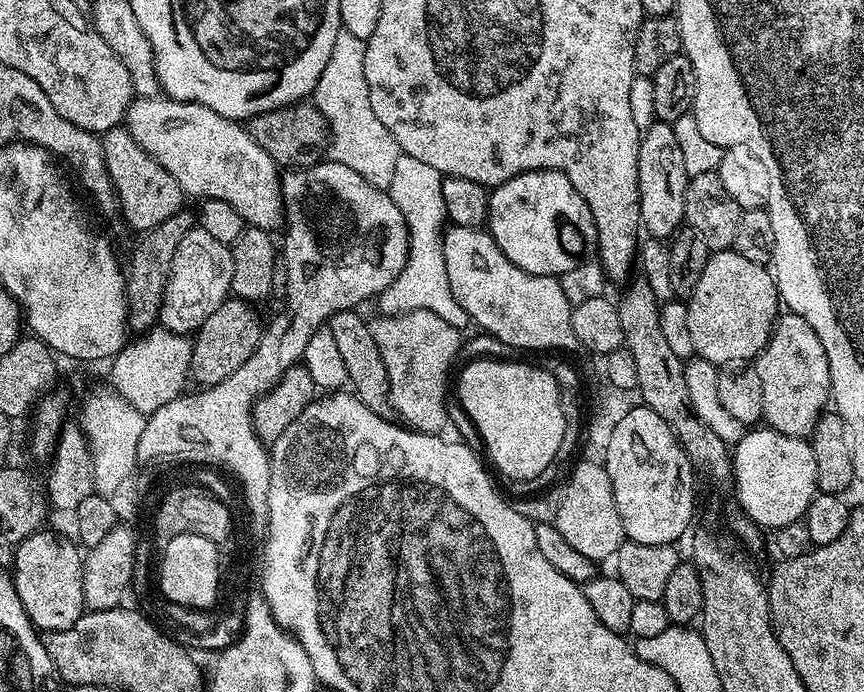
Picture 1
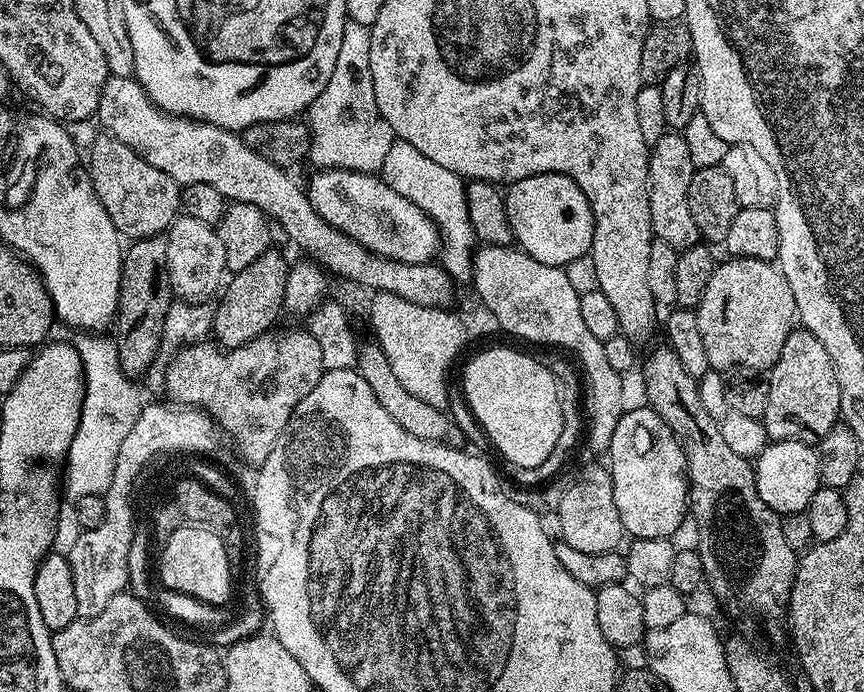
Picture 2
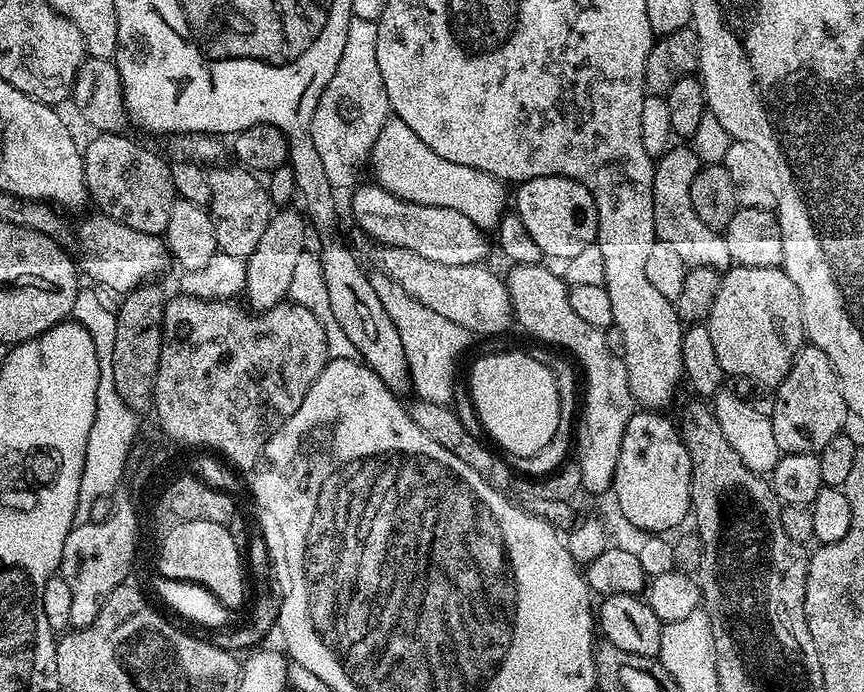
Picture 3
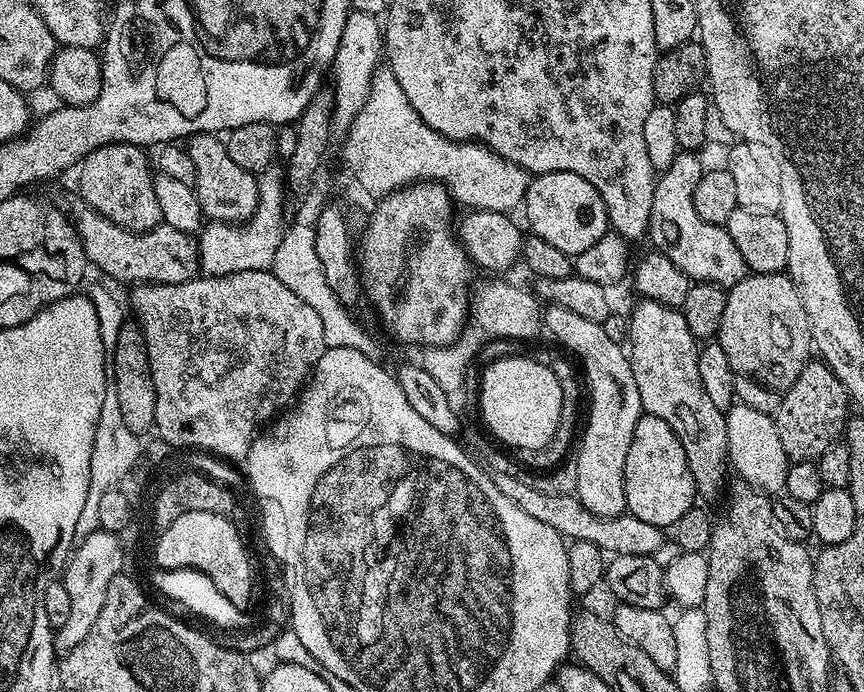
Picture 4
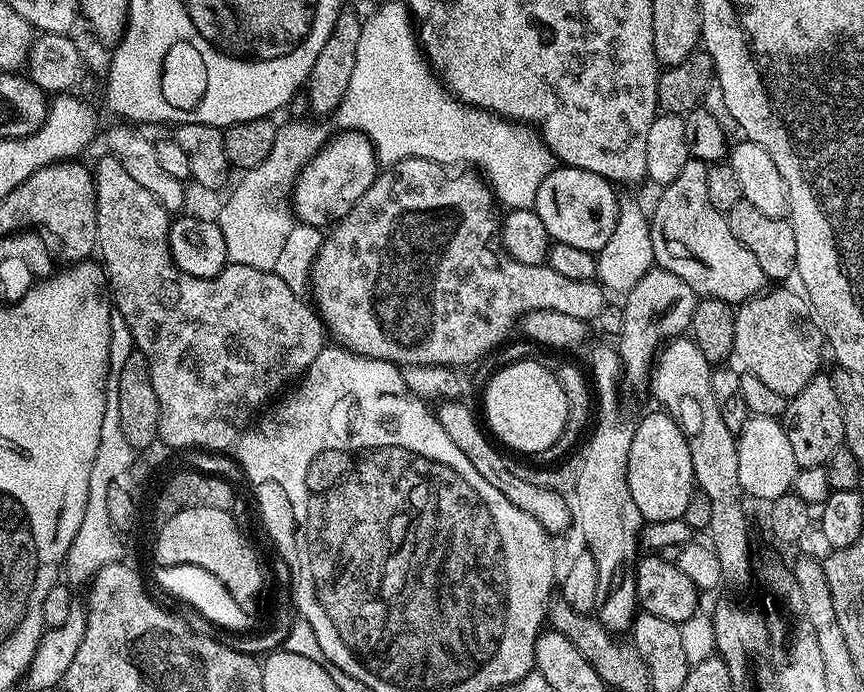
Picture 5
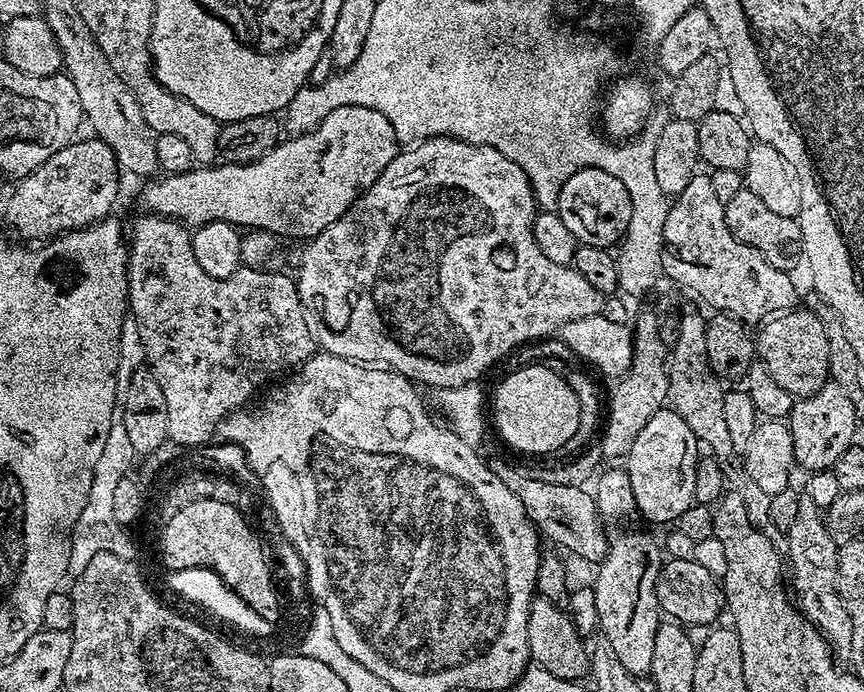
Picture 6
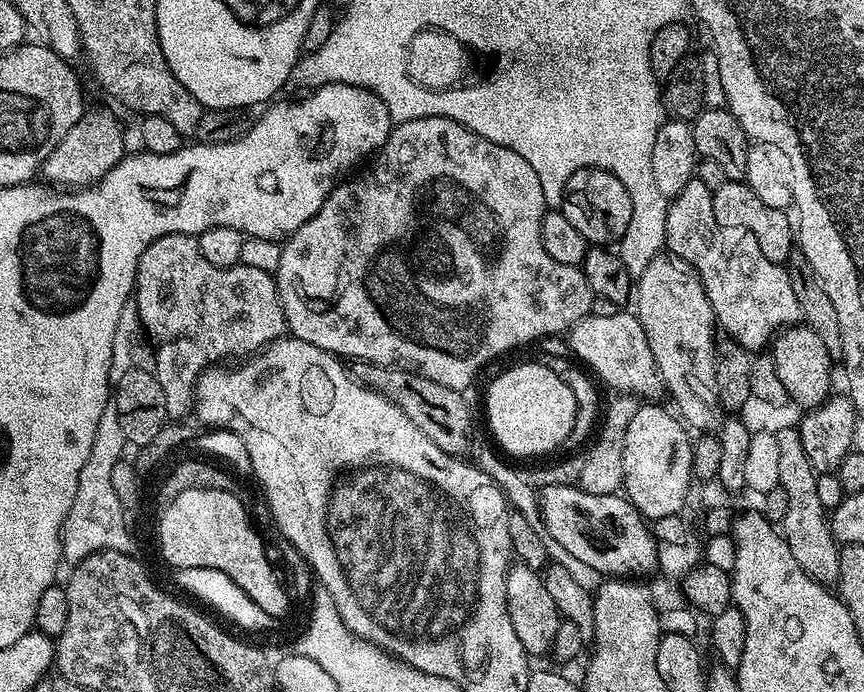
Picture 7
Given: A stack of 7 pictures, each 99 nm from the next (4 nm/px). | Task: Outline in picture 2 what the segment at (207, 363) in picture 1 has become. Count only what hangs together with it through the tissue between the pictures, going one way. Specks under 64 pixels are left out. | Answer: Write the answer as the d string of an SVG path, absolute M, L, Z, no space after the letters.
M269 250L223 285L215 305L211 331L215 343L225 350L240 350L251 345L275 325L272 323L282 316L289 267L289 261L284 261L276 250Z

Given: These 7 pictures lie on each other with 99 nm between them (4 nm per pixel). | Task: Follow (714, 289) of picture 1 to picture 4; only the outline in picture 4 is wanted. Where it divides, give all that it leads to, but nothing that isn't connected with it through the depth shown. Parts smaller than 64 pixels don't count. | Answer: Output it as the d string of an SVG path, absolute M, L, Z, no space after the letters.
M751 273L732 285L727 293L716 342L725 351L733 373L750 376L770 389L792 386L814 352L809 315L796 284L785 273Z

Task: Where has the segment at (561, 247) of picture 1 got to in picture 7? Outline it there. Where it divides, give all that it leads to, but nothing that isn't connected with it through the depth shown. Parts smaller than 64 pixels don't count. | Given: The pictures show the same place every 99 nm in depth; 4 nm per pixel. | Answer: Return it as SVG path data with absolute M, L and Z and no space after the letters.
M605 168L578 170L565 184L562 211L589 245L612 246L619 242L630 225L631 208L627 186Z

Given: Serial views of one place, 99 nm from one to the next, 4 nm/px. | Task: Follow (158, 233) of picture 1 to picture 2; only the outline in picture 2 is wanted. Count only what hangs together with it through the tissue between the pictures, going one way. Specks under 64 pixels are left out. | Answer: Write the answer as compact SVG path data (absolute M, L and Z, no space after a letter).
M163 235L133 239L123 253L120 293L114 319L118 362L125 376L144 376L156 364L156 355L160 356L162 352L167 310L173 299L174 293L168 281L167 239Z

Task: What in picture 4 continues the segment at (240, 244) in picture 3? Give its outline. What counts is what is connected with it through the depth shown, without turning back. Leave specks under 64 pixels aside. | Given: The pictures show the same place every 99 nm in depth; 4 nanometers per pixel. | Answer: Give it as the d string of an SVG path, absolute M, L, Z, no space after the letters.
M200 132L197 136L189 136L186 147L194 162L196 183L200 209L209 221L217 224L243 224L251 218L258 206L260 181L253 173L242 170L226 154L226 146L219 135L211 132Z

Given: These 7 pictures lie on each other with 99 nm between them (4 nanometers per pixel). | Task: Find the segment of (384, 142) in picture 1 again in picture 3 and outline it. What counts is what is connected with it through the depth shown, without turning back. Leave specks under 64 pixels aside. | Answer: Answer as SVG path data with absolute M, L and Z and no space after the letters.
M353 16L346 30L346 47L342 49L338 70L334 70L334 78L330 78L326 90L322 90L322 98L318 98L308 131L333 188L357 187L360 171L369 167L374 142L389 118L386 86L382 86L382 70L378 70L376 21Z

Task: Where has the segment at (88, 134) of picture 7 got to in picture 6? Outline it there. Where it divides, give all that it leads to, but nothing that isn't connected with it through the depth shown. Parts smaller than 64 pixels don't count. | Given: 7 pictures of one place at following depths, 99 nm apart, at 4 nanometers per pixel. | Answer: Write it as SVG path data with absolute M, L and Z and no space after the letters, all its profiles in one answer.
M73 139L62 150L50 154L29 176L15 181L16 189L8 200L8 220L22 235L52 238L95 224L111 213L108 211L116 200L122 169L106 142L80 139Z

